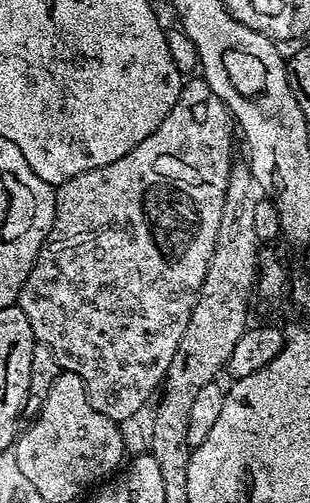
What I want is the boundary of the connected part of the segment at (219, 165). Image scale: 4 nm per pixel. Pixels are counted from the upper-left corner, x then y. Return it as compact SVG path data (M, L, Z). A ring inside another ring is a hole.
M188 77L169 116L165 116L165 120L161 120L161 124L157 124L155 131L145 136L145 140L141 140L137 148L125 152L125 156L121 156L121 160L113 160L113 164L105 164L101 168L93 168L89 172L66 178L55 190L55 223L43 242L41 252L37 252L37 260L21 288L17 304L21 312L29 316L29 328L33 328L36 343L49 348L49 352L57 356L60 371L81 376L87 389L89 404L93 404L93 408L97 408L101 416L109 416L109 420L126 424L150 400L151 393L153 398L162 387L169 372L169 364L173 360L173 352L177 352L177 344L181 344L181 336L189 324L189 316L193 316L193 304L197 304L197 296L203 287L205 272L209 268L209 260L213 260L213 248L217 244L217 227L221 224L221 208L225 204L225 184L229 184L233 161L231 130L233 134L231 113L219 99L217 92L213 92L213 88L209 88L202 77Z

